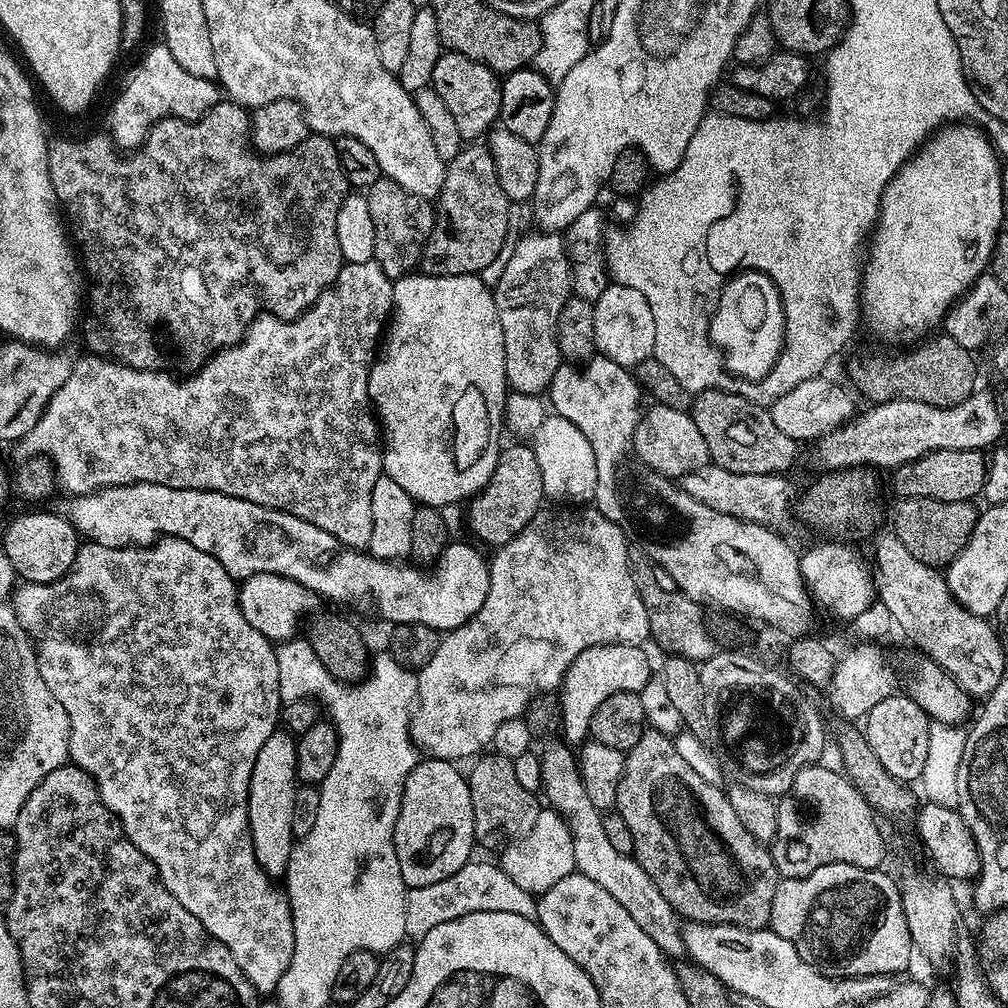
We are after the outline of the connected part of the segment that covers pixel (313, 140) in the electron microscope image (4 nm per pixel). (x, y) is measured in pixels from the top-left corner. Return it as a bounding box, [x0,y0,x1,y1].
[48,98,350,372]

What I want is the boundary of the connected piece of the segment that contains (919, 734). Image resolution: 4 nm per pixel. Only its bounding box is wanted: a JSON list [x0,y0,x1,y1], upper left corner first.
[862,694,930,781]

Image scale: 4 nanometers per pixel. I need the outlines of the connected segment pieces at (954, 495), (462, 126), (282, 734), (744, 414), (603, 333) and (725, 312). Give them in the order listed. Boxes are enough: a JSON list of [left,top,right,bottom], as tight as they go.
[[891,450,988,504],[430,50,501,142],[248,730,298,878],[688,387,798,474],[592,282,657,370],[709,270,784,382]]

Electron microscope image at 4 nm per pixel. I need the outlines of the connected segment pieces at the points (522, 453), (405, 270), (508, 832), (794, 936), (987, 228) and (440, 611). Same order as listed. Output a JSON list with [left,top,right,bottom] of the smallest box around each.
[[466,442,546,546],[366,178,434,282],[467,752,542,846],[770,864,914,977],[860,122,1004,346],[62,480,490,634]]

